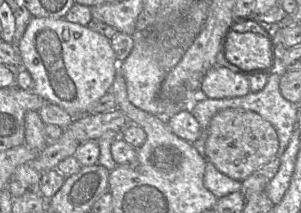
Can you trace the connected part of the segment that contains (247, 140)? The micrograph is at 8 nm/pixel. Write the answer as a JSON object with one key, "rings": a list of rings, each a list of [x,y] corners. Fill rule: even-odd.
{"rings":[[[228,108],[216,113],[210,121],[206,155],[221,173],[232,179],[244,181],[277,157],[278,149],[279,138],[275,128],[253,111]]]}

